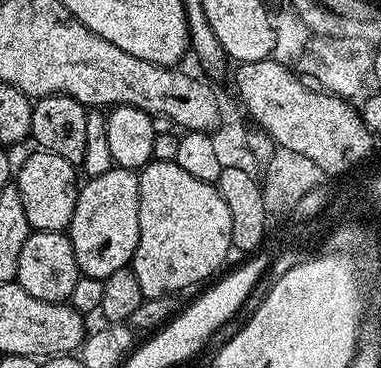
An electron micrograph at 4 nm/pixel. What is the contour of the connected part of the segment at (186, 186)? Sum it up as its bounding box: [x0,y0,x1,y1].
[129,159,233,298]

